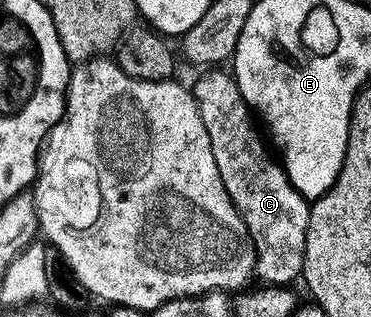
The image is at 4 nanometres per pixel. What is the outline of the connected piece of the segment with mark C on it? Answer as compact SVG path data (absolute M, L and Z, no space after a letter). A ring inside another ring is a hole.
M207 69L207 74L200 75L192 85L200 120L204 120L208 140L212 140L212 157L216 160L216 168L220 168L220 180L224 180L224 188L234 201L234 207L240 212L254 243L257 277L262 277L261 281L266 284L290 284L302 273L311 203L303 194L296 192L288 180L285 168L272 153L250 105L244 96L240 96L233 73L226 71L225 74L220 69Z

